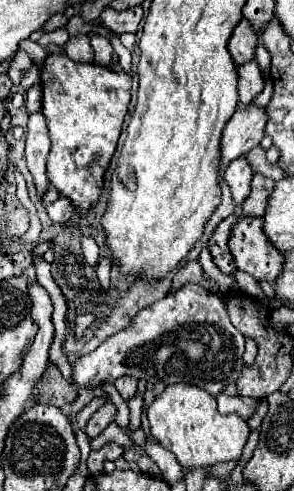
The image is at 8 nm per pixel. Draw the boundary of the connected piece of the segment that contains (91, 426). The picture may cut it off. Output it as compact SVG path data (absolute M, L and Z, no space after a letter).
M105 401L105 403L99 407L99 411L91 415L91 419L89 419L87 427L85 427L87 437L89 437L89 439L95 439L97 435L101 435L101 431L103 431L109 423L113 423L115 413L117 413L115 405L113 405L111 401Z

